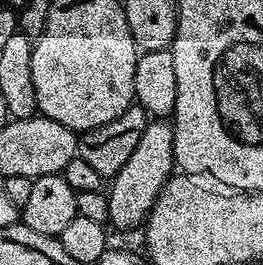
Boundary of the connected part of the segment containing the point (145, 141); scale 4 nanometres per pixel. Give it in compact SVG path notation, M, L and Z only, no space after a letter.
M156 118L149 121L141 135L140 142L132 152L121 170L112 178L109 185L107 200L109 202L109 223L126 230L138 227L149 216L151 206L162 192L162 188L173 175L174 162L174 130L166 120Z

